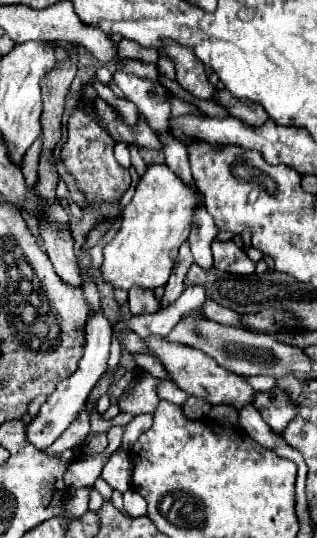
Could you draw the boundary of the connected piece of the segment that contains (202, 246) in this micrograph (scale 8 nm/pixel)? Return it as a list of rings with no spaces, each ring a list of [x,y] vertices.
[[[198,205],[196,213],[194,213],[194,221],[192,221],[192,231],[190,231],[188,243],[190,243],[190,249],[192,249],[194,261],[202,269],[212,269],[212,265],[214,265],[210,243],[214,241],[216,235],[218,235],[216,223],[212,221],[212,217],[204,209],[204,205]]]

